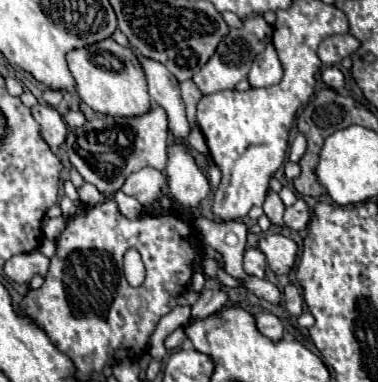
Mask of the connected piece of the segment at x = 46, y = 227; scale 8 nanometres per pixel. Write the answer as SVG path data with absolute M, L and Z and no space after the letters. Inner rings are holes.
M63 217L48 219L42 227L42 240L56 241L65 227L66 220Z

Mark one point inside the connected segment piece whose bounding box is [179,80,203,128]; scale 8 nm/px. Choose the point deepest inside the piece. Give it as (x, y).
(190, 94)

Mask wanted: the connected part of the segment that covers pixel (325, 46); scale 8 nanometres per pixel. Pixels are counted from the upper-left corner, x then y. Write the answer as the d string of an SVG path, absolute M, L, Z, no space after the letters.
M341 34L341 36L327 36L317 50L319 60L325 66L335 66L339 64L345 56L355 52L359 48L359 40L353 38L351 34Z

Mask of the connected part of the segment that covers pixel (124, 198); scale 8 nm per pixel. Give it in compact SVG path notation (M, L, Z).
M117 190L117 192L105 192L105 194L111 194L111 196L115 198L115 202L117 202L117 206L119 206L119 210L121 210L123 216L127 216L127 218L137 218L137 216L143 214L143 206L141 206L135 198L123 194L121 190Z

